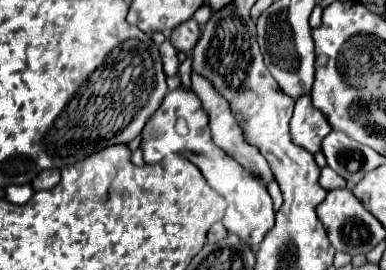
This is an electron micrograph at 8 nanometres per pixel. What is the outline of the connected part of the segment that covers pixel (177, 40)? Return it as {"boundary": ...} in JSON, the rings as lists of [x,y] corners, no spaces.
{"boundary":[[[188,19],[188,23],[182,23],[180,27],[176,27],[176,31],[172,31],[168,39],[178,51],[188,53],[194,49],[194,45],[200,39],[200,27],[194,19]]]}

